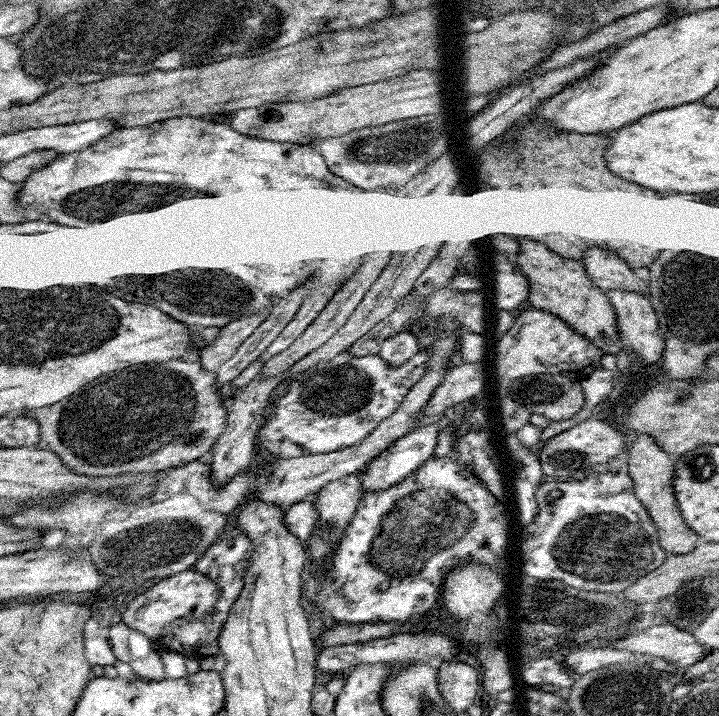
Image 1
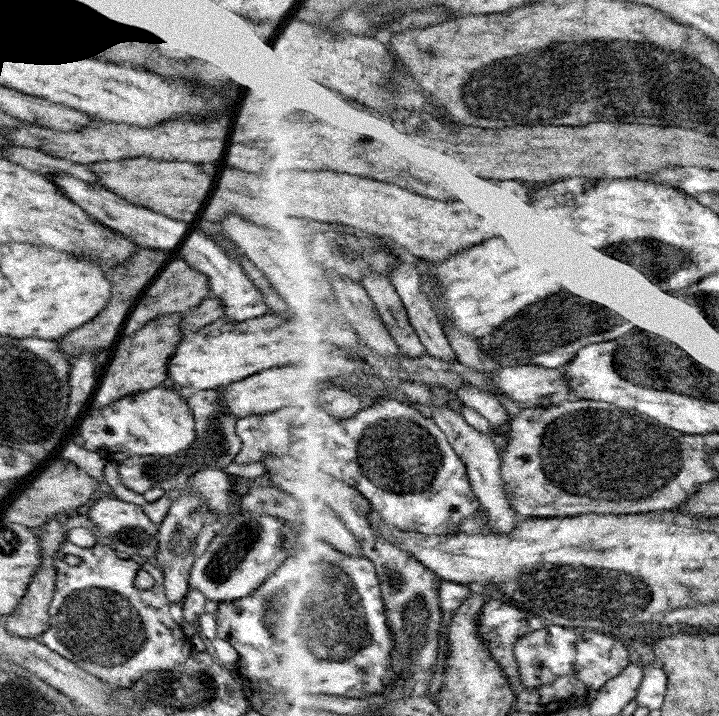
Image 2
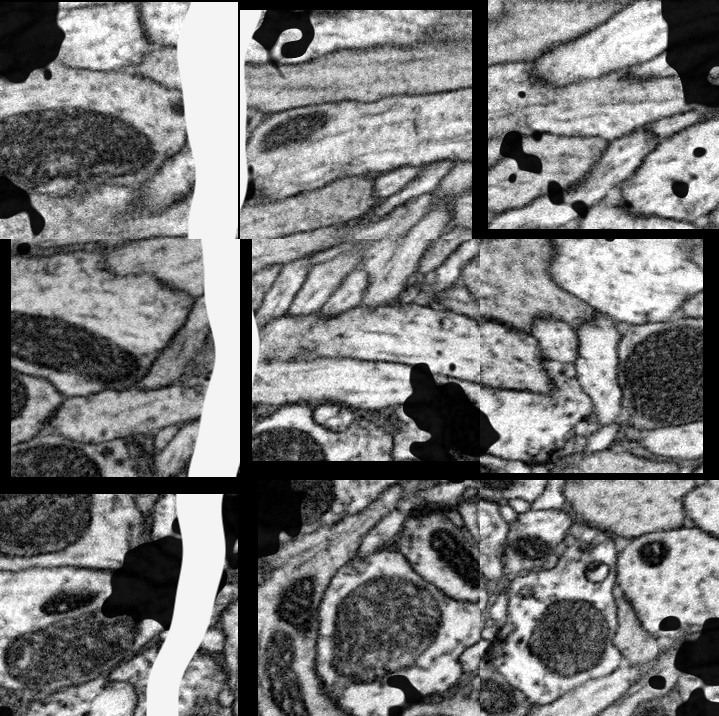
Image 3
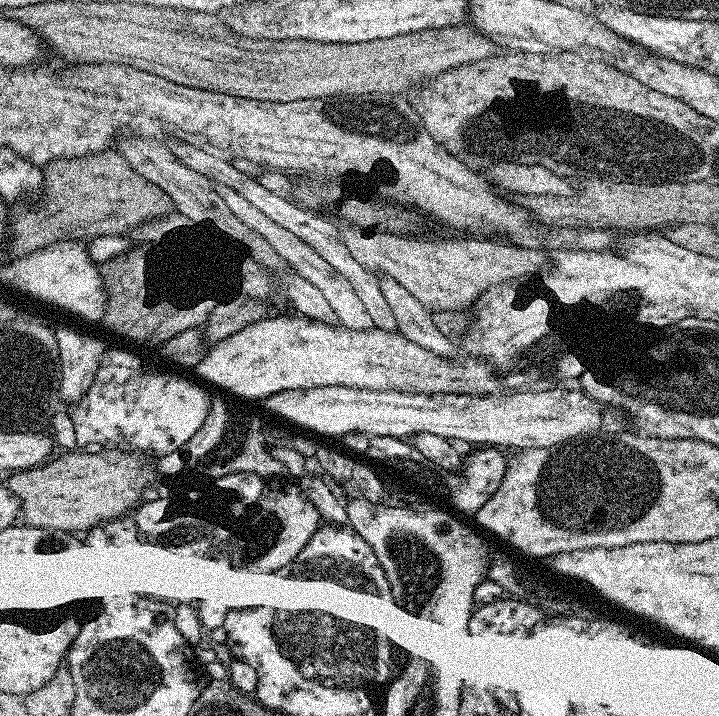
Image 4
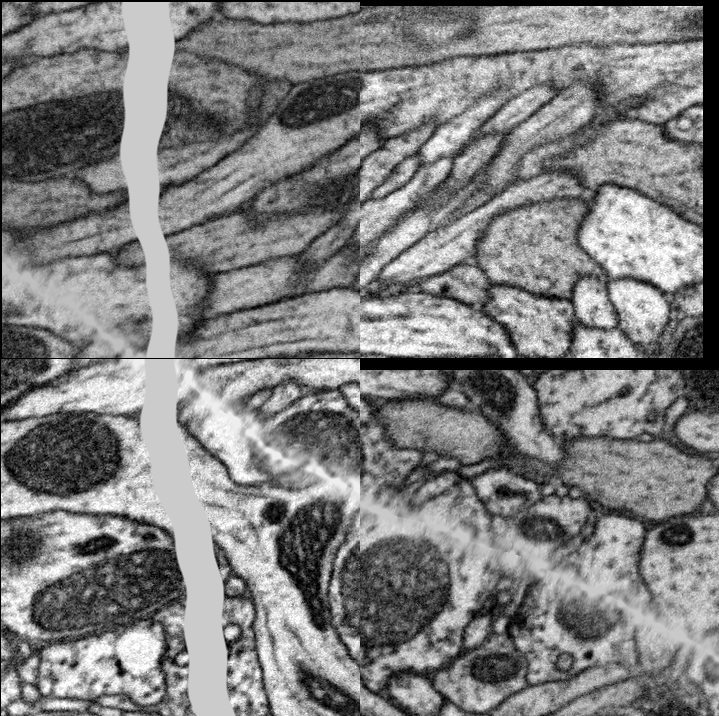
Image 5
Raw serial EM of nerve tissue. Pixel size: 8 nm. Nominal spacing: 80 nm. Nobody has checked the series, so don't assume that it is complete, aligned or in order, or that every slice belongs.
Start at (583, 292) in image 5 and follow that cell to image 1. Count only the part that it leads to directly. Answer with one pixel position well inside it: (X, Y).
(607, 270)

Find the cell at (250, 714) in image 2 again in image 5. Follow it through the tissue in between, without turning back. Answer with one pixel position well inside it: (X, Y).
(414, 691)

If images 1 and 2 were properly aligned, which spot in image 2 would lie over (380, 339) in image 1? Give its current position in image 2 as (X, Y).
(355, 398)

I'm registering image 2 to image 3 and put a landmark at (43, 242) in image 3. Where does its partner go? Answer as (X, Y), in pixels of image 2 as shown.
(620, 172)

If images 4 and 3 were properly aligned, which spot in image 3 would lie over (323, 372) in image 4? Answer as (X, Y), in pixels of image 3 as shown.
(349, 350)

